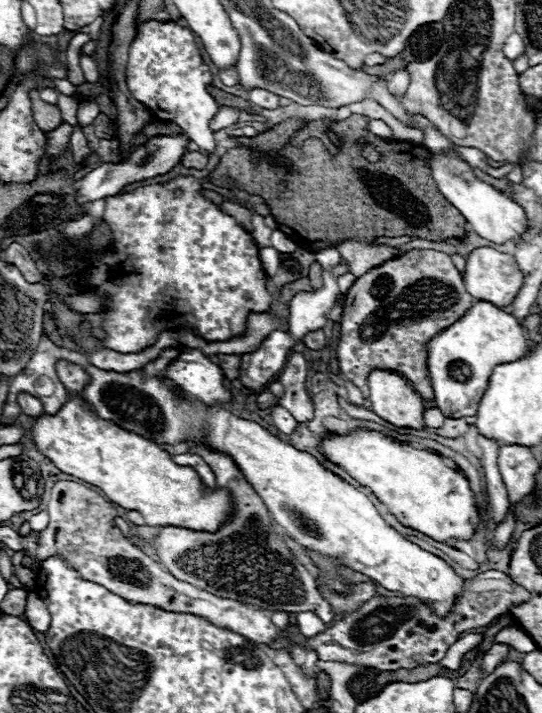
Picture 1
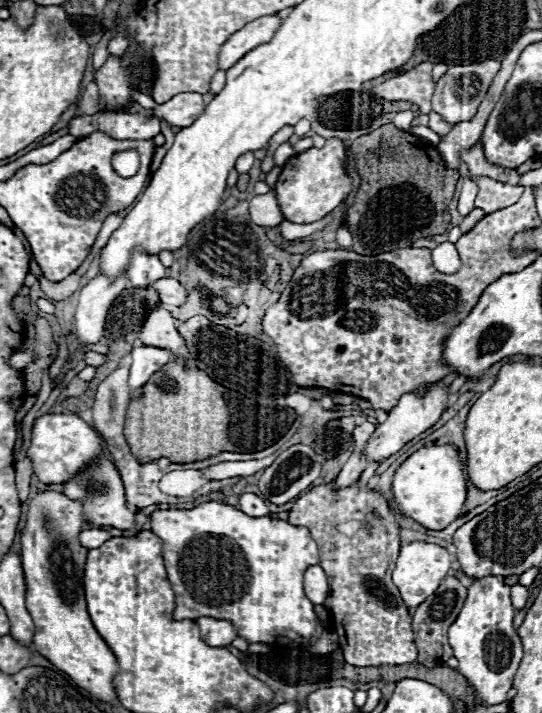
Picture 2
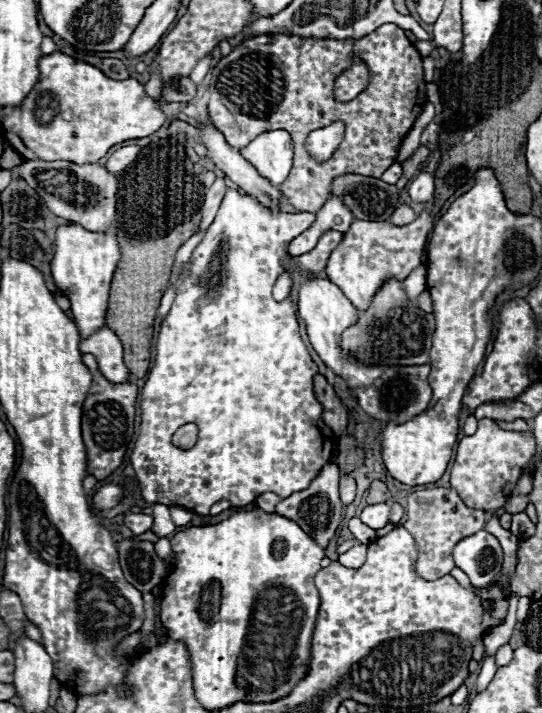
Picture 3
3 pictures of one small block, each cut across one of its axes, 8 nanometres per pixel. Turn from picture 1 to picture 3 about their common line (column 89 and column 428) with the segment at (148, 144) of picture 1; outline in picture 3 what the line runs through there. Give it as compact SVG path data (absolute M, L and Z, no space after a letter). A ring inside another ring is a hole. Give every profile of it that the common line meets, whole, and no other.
M420 172L412 182L408 190L410 198L414 202L430 202L434 196L434 178L428 172Z

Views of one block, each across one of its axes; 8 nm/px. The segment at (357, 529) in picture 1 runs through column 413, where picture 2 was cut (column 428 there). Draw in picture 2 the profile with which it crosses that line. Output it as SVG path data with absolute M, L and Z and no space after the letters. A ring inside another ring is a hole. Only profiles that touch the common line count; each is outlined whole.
M408 542L408 544L402 544L392 578L394 578L394 584L400 590L406 606L408 608L416 608L430 594L434 594L436 588L440 586L440 582L446 578L448 570L452 568L452 562L454 562L452 554L446 548L438 546L438 544L428 544L428 542Z

